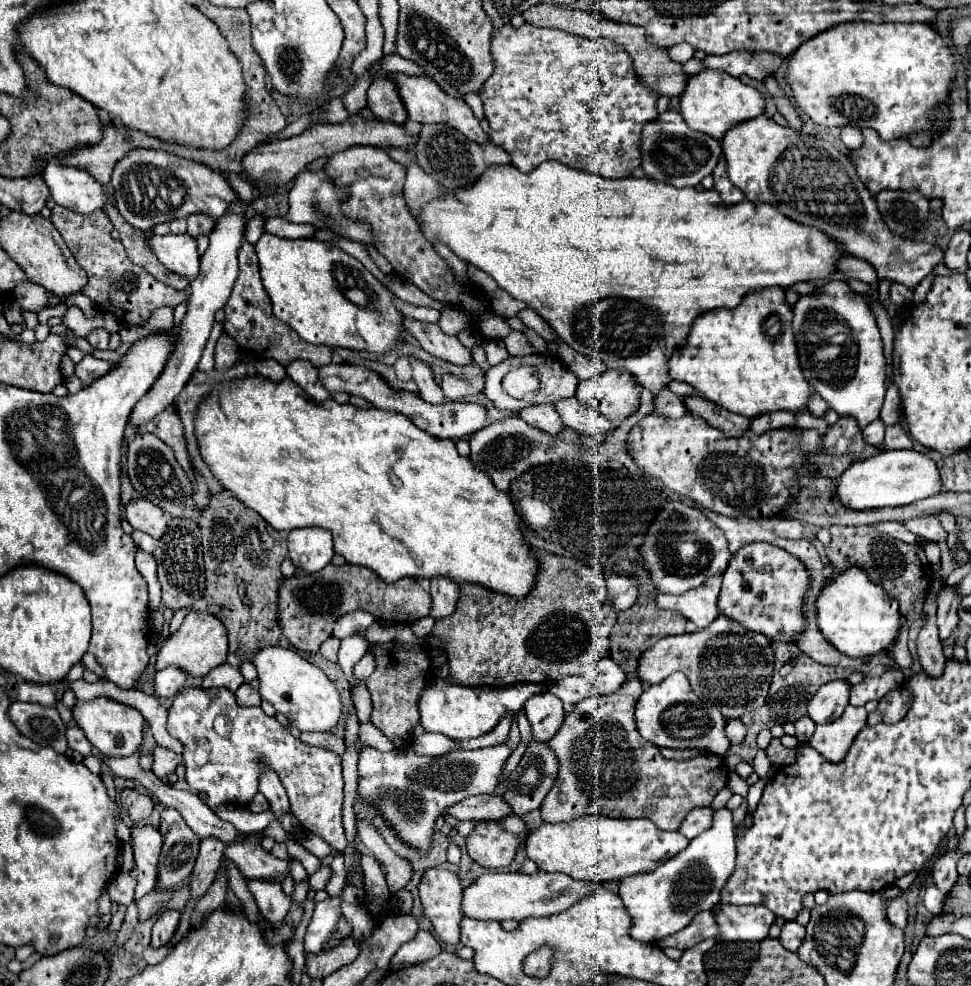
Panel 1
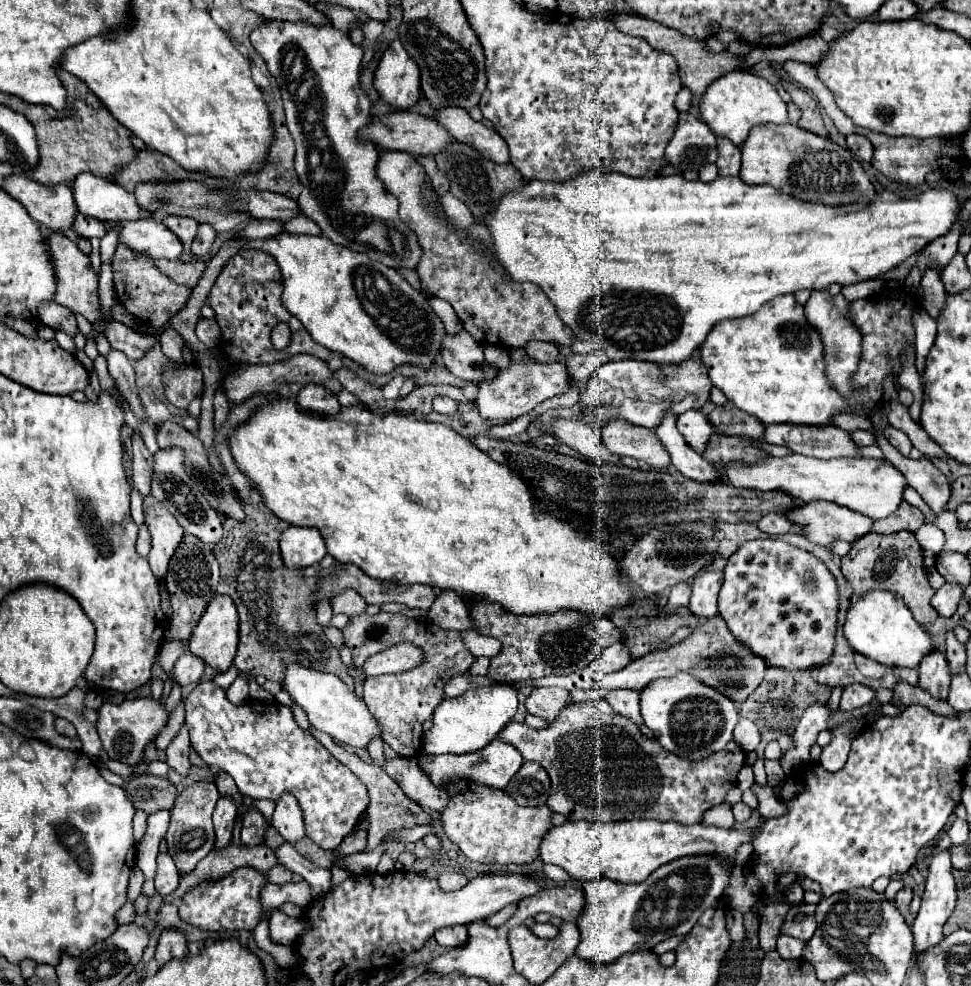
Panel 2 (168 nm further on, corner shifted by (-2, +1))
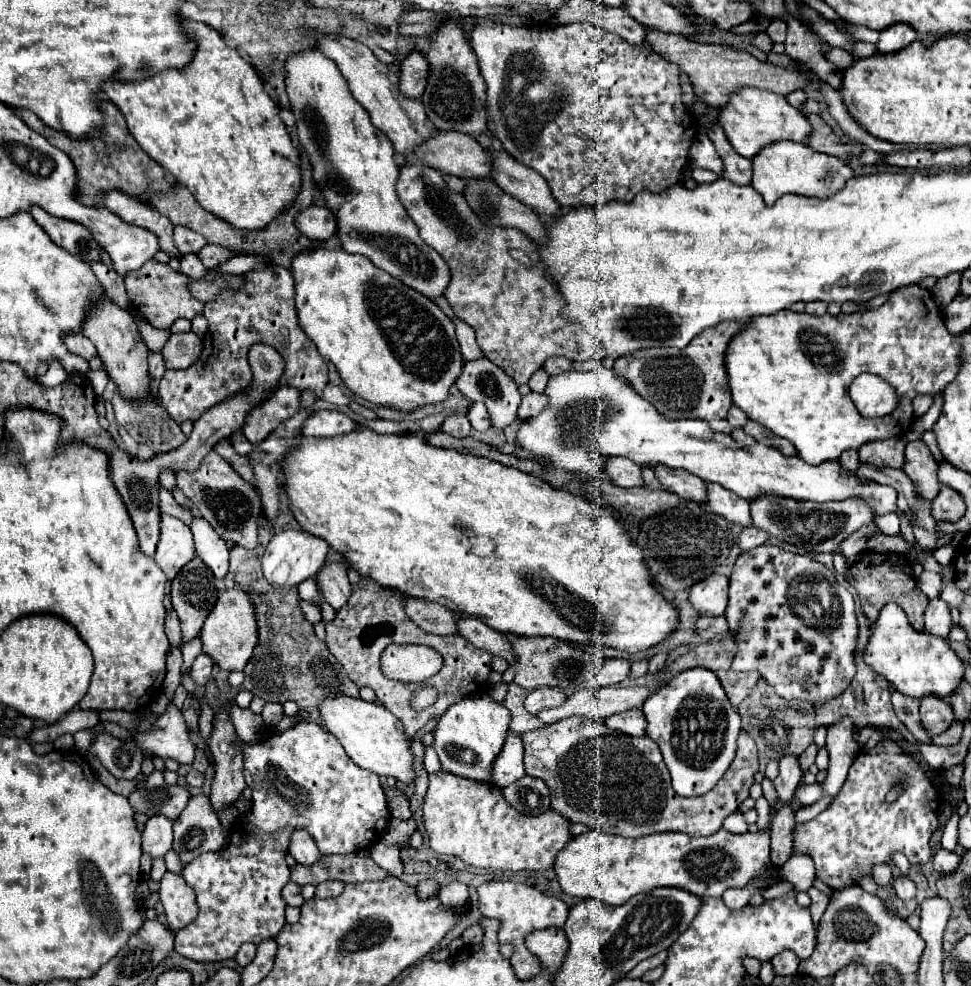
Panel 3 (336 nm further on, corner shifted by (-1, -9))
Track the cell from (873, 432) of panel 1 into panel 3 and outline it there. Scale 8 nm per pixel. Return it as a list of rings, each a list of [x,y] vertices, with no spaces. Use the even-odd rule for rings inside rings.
[[[847,450],[841,454],[841,466],[845,468],[845,472],[857,472],[859,468],[859,456],[857,450]]]

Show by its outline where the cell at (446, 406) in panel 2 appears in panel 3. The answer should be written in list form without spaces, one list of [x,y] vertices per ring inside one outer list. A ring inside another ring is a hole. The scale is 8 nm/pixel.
[[[451,414],[451,416],[445,418],[441,430],[455,436],[455,438],[467,438],[469,430],[471,430],[471,424],[469,424],[465,414]]]

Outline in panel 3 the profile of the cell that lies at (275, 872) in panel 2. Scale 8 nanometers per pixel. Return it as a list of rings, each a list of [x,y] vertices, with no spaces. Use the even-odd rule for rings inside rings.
[[[293,882],[285,884],[285,888],[283,888],[283,898],[285,898],[285,902],[287,902],[289,906],[297,906],[297,908],[305,902],[303,896],[301,896],[301,892],[299,892],[299,886],[293,884]]]

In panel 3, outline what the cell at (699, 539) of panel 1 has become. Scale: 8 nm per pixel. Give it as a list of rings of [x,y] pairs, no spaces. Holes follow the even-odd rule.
[[[662,651],[656,654],[649,660],[649,674],[654,674],[663,669],[666,660],[669,657],[669,653],[667,651]]]

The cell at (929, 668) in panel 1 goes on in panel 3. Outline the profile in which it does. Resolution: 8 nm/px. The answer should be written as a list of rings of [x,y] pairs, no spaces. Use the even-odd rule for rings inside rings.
[[[937,696],[921,698],[921,726],[929,736],[945,732],[953,722],[953,710],[945,700]]]

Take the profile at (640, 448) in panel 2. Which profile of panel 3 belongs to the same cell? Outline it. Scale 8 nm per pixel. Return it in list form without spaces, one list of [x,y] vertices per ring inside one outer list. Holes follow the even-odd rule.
[[[655,466],[653,472],[659,478],[659,482],[665,486],[665,490],[675,492],[685,500],[705,502],[705,482],[699,476],[693,476],[691,472],[685,470],[673,470],[663,466]]]

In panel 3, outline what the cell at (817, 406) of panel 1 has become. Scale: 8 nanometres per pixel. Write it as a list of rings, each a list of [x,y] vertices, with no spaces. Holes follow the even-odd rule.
[[[903,436],[863,444],[859,448],[859,460],[865,462],[865,464],[873,464],[873,466],[903,468],[903,464],[905,464],[905,454],[903,454],[905,444],[907,444],[907,440]]]

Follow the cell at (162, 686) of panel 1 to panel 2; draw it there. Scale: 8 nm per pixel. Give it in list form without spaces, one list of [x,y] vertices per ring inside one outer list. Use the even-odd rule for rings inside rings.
[[[186,652],[184,656],[180,656],[176,660],[176,664],[172,668],[172,676],[174,676],[178,686],[192,686],[192,684],[196,684],[200,680],[200,676],[204,672],[204,666],[206,664],[200,658]]]

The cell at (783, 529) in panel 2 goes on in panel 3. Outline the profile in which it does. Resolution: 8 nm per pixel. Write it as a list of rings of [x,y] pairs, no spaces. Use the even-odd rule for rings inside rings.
[[[751,526],[751,528],[743,528],[743,532],[737,538],[737,544],[743,552],[747,552],[747,550],[753,550],[755,546],[765,544],[767,538],[769,538],[769,534],[765,530],[759,530],[759,528]]]

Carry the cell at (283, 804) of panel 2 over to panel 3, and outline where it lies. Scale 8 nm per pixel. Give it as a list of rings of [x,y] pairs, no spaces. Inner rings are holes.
[[[297,830],[291,836],[291,846],[289,846],[289,854],[303,866],[315,864],[319,860],[319,850],[315,846],[315,840],[305,832],[305,830]]]

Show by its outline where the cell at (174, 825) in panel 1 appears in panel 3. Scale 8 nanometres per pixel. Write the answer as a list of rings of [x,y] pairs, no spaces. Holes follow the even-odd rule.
[[[205,794],[189,798],[187,808],[173,822],[173,850],[183,864],[189,864],[203,852],[221,850],[227,844],[227,834]]]

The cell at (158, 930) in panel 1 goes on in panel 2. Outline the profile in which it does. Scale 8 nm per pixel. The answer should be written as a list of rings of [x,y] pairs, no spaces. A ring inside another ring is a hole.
[[[166,928],[162,930],[160,934],[160,940],[158,940],[158,946],[156,946],[156,960],[158,964],[166,964],[170,958],[184,958],[188,954],[188,948],[186,948],[186,938],[180,930],[176,928]]]

